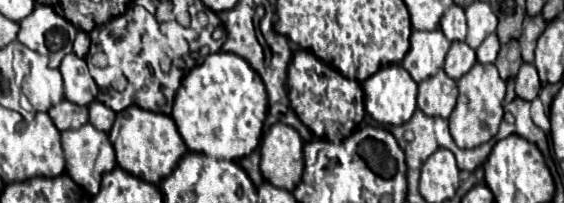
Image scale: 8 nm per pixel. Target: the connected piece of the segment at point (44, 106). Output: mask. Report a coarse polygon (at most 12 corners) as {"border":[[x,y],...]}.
{"border":[[26,47],[30,71],[20,85],[34,111],[64,99],[63,79]]}

